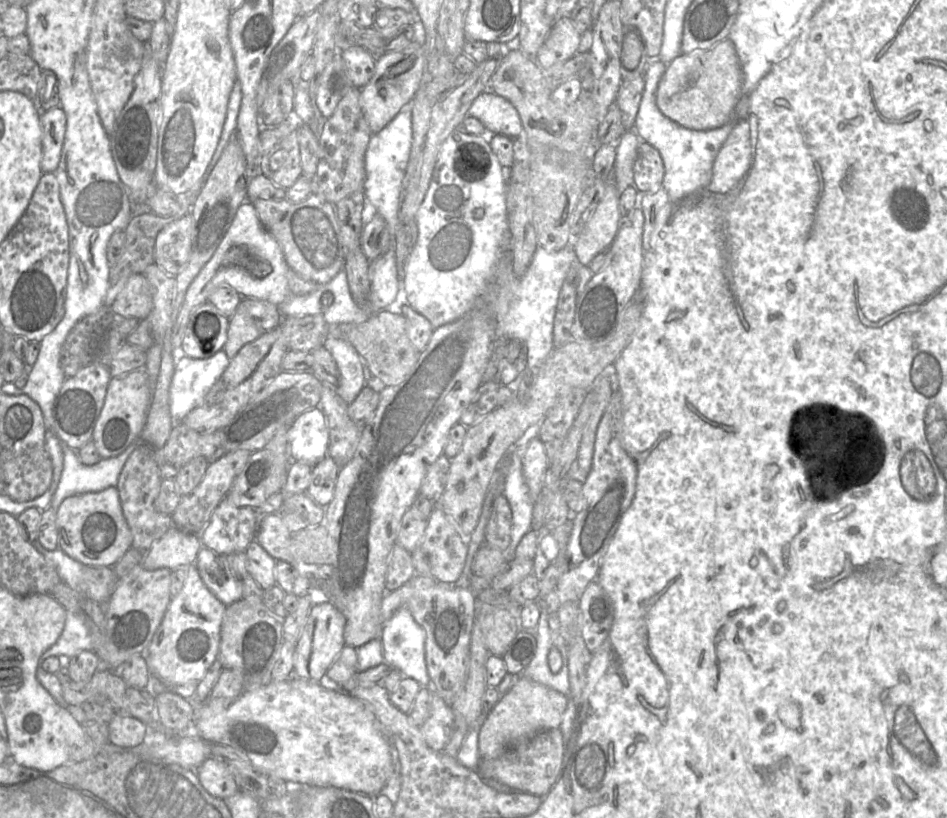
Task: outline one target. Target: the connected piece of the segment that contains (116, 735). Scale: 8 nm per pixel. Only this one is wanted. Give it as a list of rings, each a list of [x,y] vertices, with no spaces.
[[[115,713],[108,724],[109,742],[130,750],[144,742],[147,725],[131,716]]]

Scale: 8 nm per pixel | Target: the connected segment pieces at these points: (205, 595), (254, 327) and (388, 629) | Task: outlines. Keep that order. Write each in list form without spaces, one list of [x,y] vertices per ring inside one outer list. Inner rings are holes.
[[[195,564],[189,565],[181,591],[171,598],[164,617],[144,653],[150,673],[167,686],[199,682],[217,661],[225,606],[203,583]]]
[[[241,301],[234,315],[230,318],[228,338],[224,350],[229,359],[233,359],[246,344],[256,340],[263,331],[249,314],[246,305]]]
[[[399,608],[392,618],[383,626],[381,641],[384,660],[400,671],[403,676],[417,681],[421,687],[430,686],[430,677],[425,659],[425,631],[415,622],[410,610]]]

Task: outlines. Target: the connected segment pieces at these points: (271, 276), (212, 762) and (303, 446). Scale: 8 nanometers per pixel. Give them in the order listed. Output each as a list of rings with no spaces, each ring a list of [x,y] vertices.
[[[249,201],[243,202],[215,254],[187,290],[172,327],[174,363],[180,356],[183,335],[192,312],[208,300],[210,293],[214,289],[222,285],[230,285],[242,298],[266,300],[278,306],[291,295],[287,279],[289,269],[279,243],[261,223],[253,203]]]
[[[213,758],[205,760],[196,769],[196,774],[203,788],[216,798],[224,800],[239,792],[231,772]]]
[[[320,406],[300,414],[287,432],[288,453],[292,461],[314,466],[328,456],[329,430],[327,418]]]

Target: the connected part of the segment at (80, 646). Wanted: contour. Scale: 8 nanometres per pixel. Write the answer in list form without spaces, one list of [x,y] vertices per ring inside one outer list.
[[[66,611],[65,625],[60,637],[41,655],[39,663],[42,664],[51,656],[71,658],[82,650],[94,650],[89,631],[81,617],[71,611]]]

